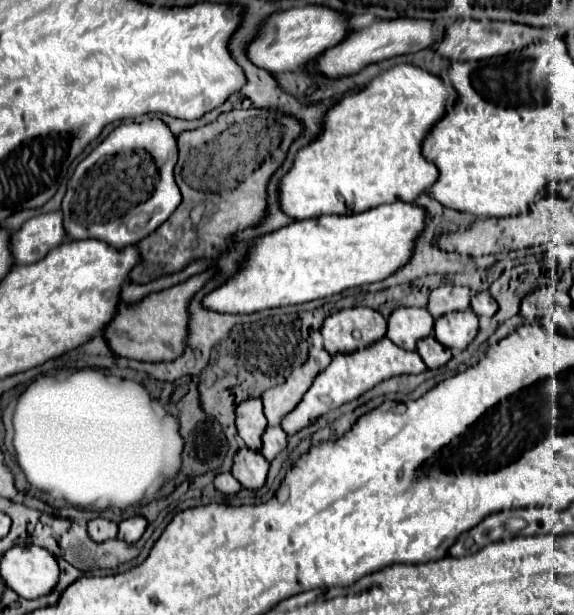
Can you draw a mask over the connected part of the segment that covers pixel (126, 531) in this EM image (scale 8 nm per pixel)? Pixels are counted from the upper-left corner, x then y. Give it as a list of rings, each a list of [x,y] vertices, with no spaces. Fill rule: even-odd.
[[[144,517],[124,519],[118,525],[118,539],[120,541],[126,541],[126,543],[136,543],[142,537],[144,529],[146,529],[146,519]]]

